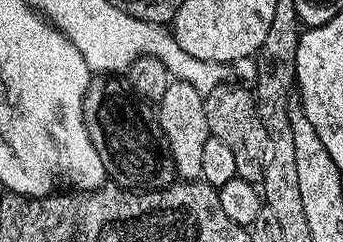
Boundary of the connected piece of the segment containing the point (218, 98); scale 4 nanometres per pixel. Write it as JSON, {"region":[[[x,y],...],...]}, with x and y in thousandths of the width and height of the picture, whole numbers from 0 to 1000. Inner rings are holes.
{"region":[[[650,339],[627,364],[609,368],[595,397],[595,471],[606,488],[612,554],[641,570],[641,587],[656,587],[676,620],[676,640],[688,665],[688,727],[717,744],[726,760],[752,760],[770,719],[770,620],[781,603],[781,554],[770,554],[770,521],[752,483],[752,442],[741,417],[738,376],[706,347],[671,347]]]}

